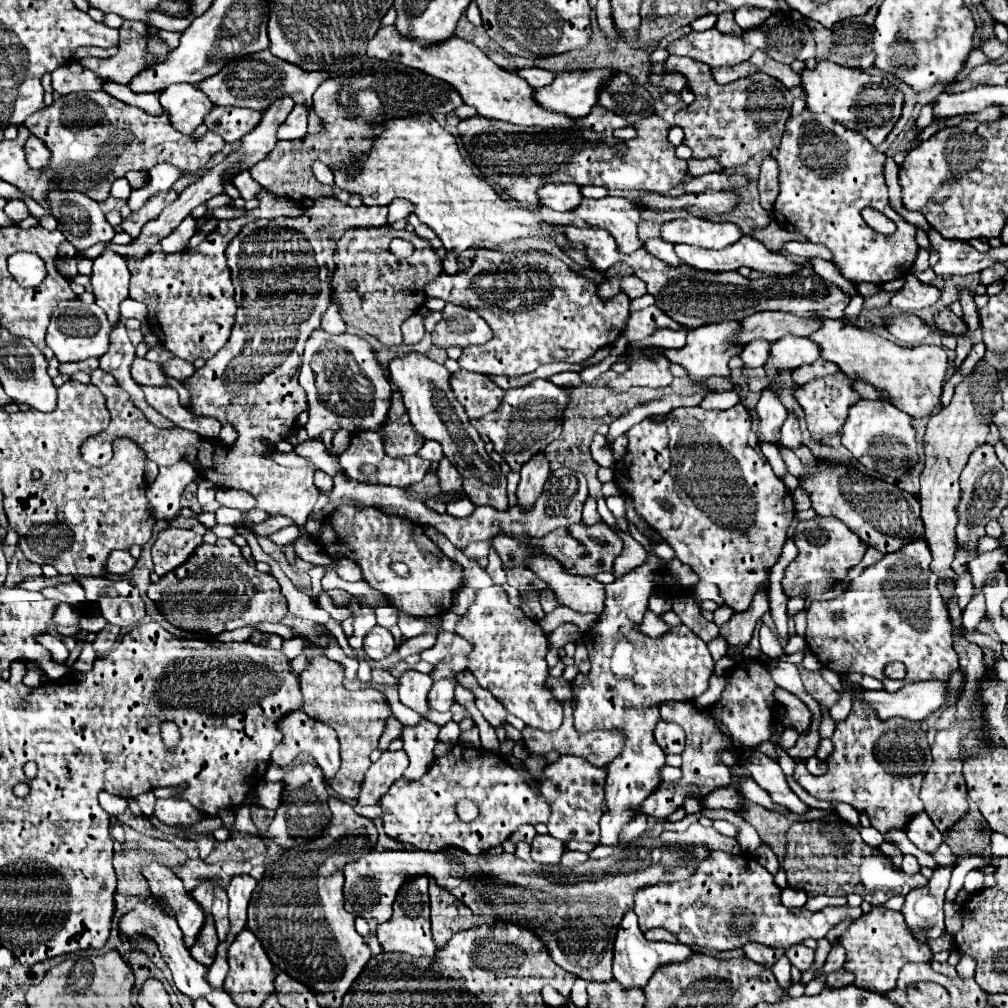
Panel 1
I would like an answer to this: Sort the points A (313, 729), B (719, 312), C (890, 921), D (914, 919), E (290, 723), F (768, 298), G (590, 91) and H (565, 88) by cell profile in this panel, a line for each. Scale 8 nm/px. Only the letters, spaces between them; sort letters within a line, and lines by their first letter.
A E
B F
C
D
G H

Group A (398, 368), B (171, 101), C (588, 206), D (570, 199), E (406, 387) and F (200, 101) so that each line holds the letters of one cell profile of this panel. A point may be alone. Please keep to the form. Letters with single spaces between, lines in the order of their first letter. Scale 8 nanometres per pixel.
A E
B F
C
D

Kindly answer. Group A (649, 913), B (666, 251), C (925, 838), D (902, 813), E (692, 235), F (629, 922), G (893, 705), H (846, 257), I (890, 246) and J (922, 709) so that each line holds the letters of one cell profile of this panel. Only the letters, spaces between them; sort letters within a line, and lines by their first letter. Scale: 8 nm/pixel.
A
B
C
D
E
F
G J
H I

